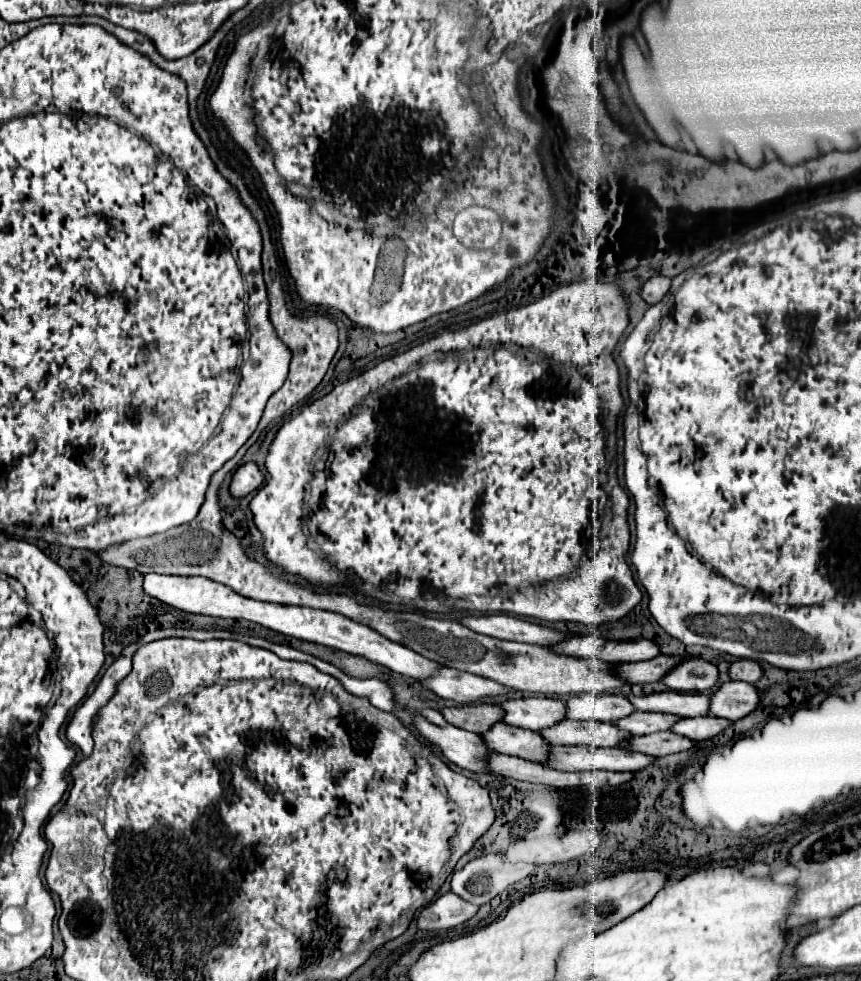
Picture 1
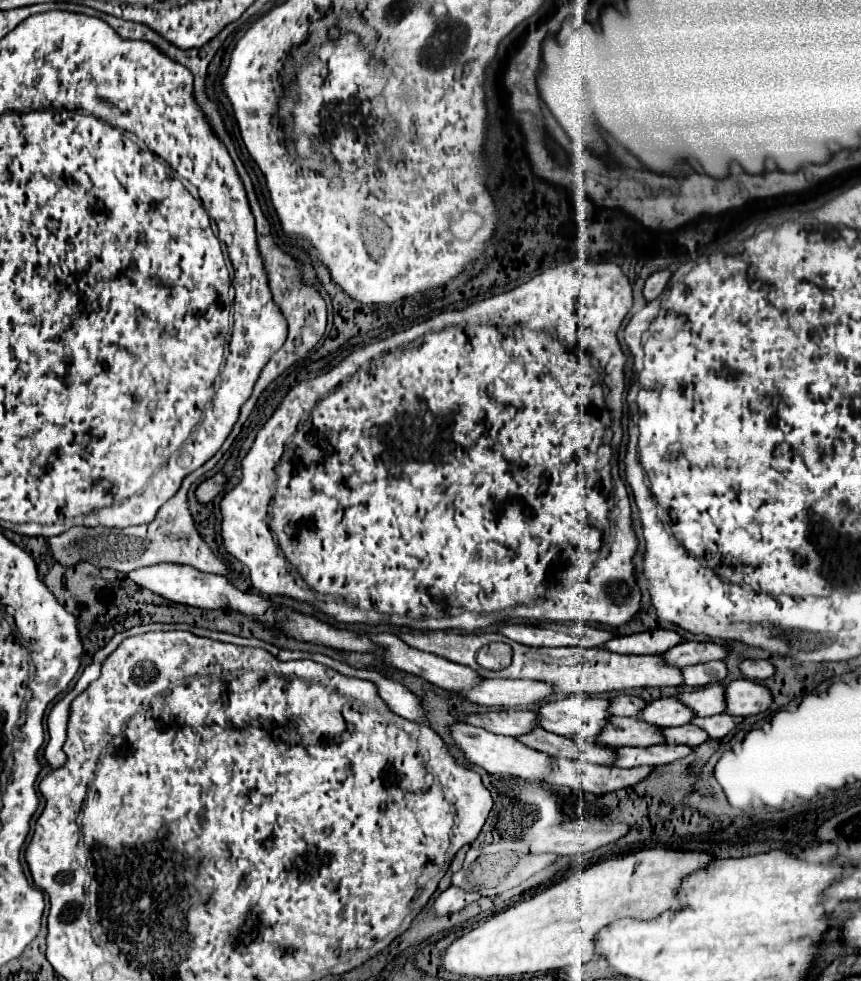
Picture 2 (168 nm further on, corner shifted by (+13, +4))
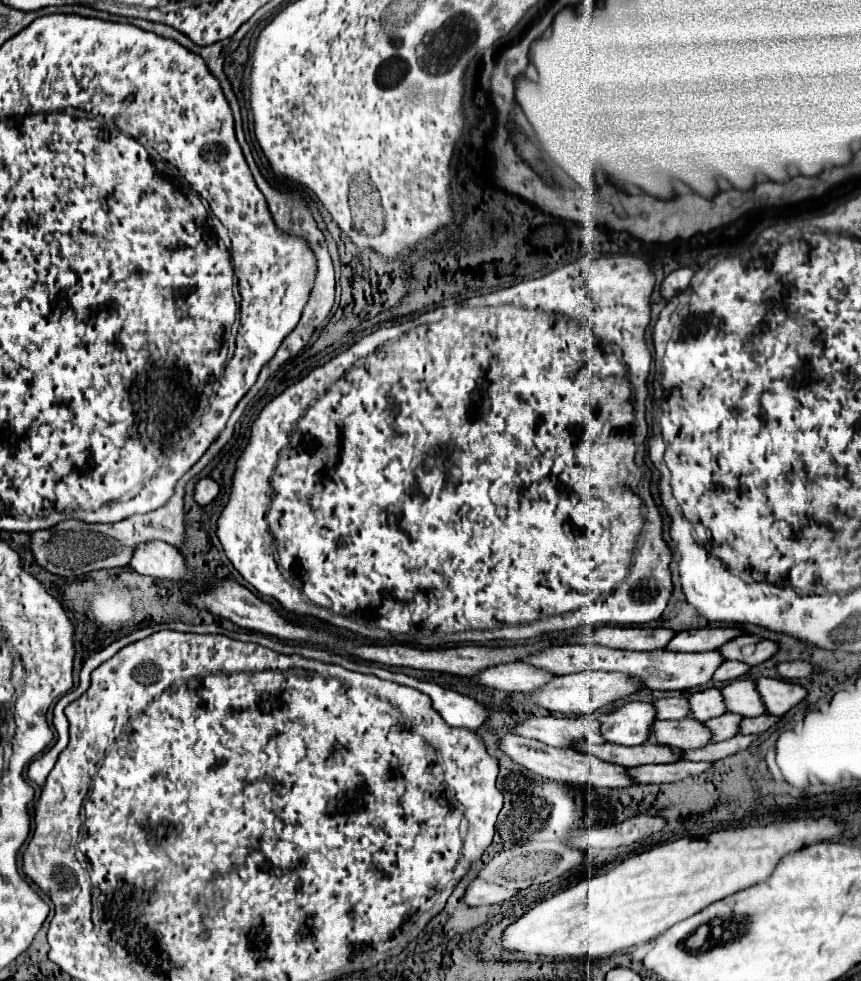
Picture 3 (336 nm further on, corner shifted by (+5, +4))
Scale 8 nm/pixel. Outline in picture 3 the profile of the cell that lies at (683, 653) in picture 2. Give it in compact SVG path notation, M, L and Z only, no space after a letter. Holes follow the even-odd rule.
M746 634L736 636L718 648L718 652L724 660L738 660L738 662L744 662L750 666L756 666L756 664L768 660L776 650L778 650L778 646L774 642L764 640L760 636L746 636Z

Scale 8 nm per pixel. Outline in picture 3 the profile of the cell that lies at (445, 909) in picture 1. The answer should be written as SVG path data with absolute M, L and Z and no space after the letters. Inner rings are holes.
M476 878L476 880L468 886L468 890L466 890L466 894L464 894L464 902L466 902L468 906L500 904L500 902L512 898L514 894L516 894L514 890L504 890L504 888L496 886L496 884L488 884L488 882Z

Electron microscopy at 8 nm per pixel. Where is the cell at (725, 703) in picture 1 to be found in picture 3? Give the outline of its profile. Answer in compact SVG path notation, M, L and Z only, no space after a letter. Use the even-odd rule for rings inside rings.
M758 678L756 690L762 698L766 712L772 716L786 714L792 706L796 706L806 696L806 690L802 686L778 678Z

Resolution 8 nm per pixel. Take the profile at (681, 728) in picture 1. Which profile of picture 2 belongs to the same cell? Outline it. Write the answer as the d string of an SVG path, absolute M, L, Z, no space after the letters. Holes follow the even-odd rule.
M718 714L718 716L708 716L708 718L696 718L696 720L692 720L692 724L704 728L710 738L722 740L730 730L736 728L738 718L734 718L730 714Z

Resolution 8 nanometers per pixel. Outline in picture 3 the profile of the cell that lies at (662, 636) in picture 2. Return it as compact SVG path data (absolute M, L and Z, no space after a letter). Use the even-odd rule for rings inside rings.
M704 628L704 630L684 630L676 632L674 638L666 644L666 650L672 652L708 652L716 650L728 638L742 634L738 628Z

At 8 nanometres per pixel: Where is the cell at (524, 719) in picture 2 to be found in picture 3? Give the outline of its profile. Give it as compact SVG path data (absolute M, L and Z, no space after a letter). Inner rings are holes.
M532 716L512 728L512 734L534 738L556 748L570 748L572 742L588 738L590 744L602 744L600 724L590 716Z

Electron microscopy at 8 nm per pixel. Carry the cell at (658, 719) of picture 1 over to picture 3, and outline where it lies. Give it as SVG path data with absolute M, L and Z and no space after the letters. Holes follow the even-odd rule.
M708 688L702 692L694 692L688 696L688 718L694 718L698 722L708 722L710 718L716 718L726 712L720 690L718 688Z

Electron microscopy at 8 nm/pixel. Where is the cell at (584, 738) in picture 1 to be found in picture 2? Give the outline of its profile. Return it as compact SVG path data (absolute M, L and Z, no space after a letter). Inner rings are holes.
M614 716L604 732L596 738L598 744L620 748L620 746L654 746L664 744L660 736L660 726L648 724L638 718L618 718Z

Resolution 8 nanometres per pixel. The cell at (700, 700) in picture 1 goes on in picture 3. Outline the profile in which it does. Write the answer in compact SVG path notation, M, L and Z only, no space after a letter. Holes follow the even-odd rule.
M732 680L720 688L726 712L740 716L760 716L764 714L764 704L760 704L760 694L752 680Z

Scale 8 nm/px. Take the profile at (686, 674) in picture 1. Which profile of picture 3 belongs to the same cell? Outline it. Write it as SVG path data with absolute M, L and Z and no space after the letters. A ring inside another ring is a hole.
M722 662L722 664L718 666L718 670L714 672L714 676L712 676L712 682L716 682L716 684L720 684L720 682L730 682L730 680L740 678L740 676L746 674L748 670L750 670L750 666L744 664L744 662Z

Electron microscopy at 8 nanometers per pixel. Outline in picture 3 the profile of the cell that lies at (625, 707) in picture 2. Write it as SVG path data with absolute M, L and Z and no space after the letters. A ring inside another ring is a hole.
M658 698L652 702L656 718L660 720L680 720L688 716L686 698Z

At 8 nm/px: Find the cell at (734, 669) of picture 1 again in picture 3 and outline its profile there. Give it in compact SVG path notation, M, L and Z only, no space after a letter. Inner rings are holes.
M796 660L796 662L778 664L778 666L776 666L776 672L778 672L780 678L792 680L792 678L804 678L804 676L812 674L812 672L814 672L814 666L812 666L810 662L800 662L800 660Z

